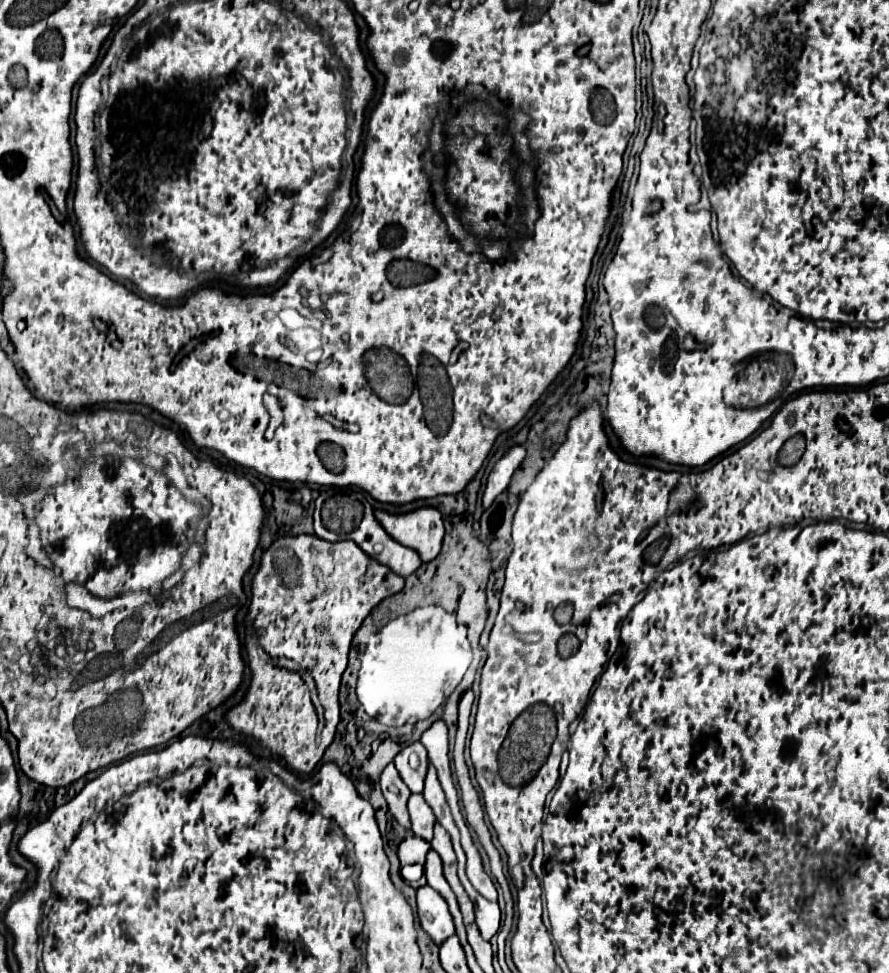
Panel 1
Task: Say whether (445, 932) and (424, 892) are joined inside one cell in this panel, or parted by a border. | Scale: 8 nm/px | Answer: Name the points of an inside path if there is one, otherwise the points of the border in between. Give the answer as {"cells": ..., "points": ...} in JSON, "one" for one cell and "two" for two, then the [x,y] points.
{"cells":"one","points":[[447,931]]}

